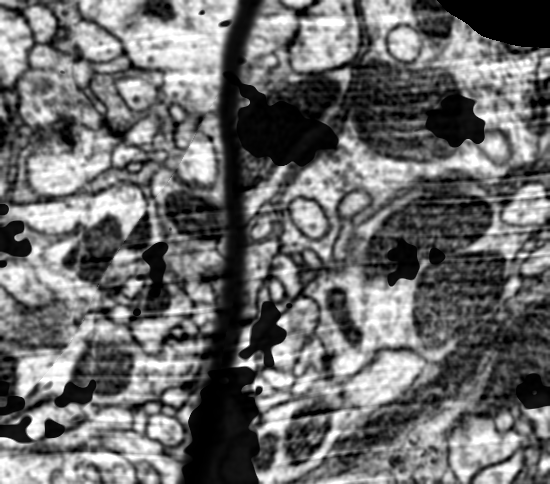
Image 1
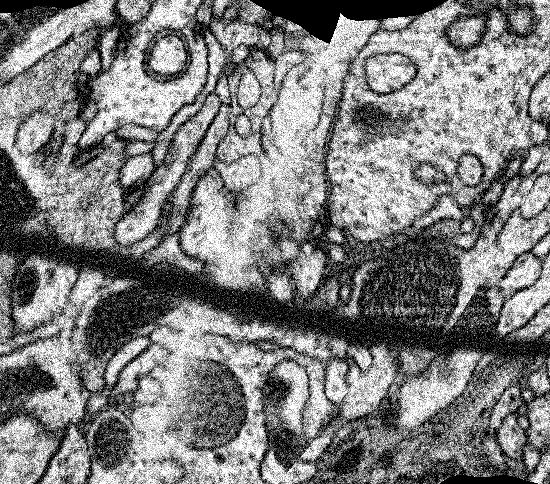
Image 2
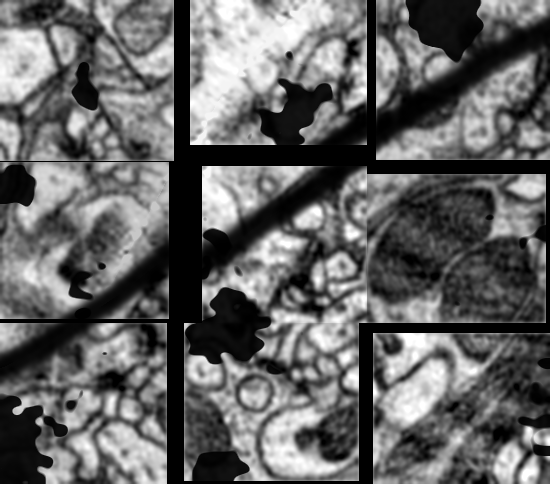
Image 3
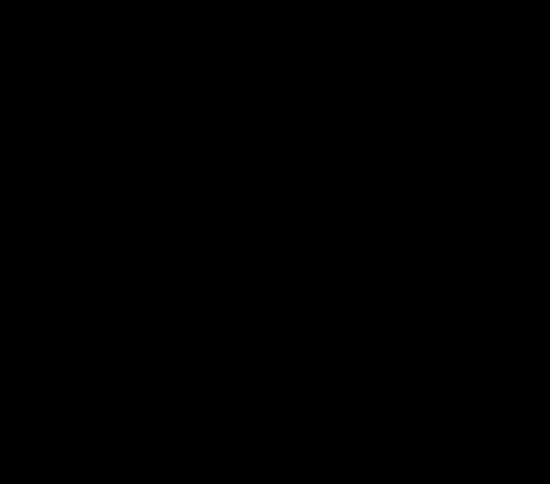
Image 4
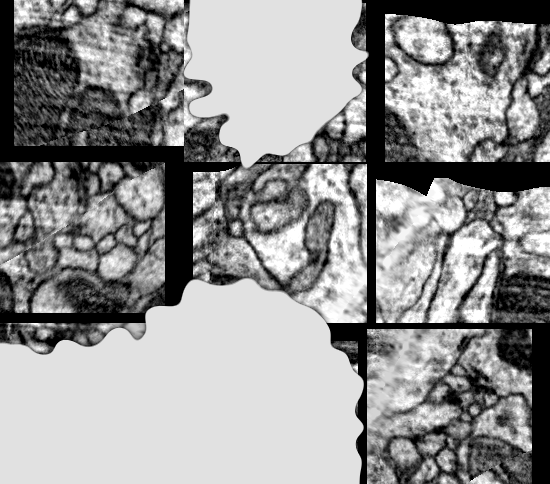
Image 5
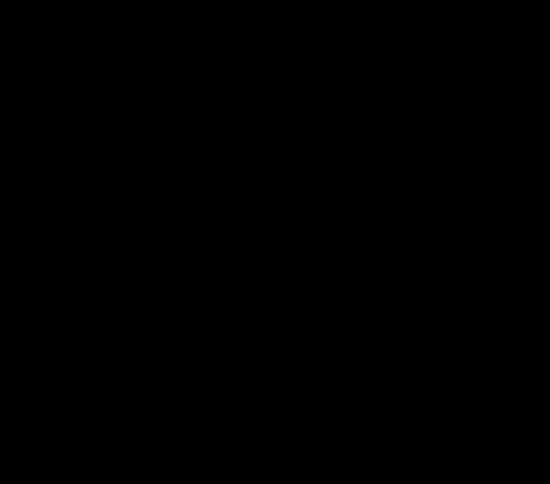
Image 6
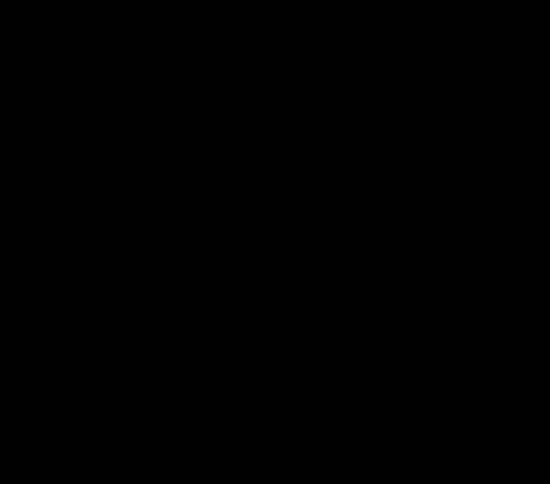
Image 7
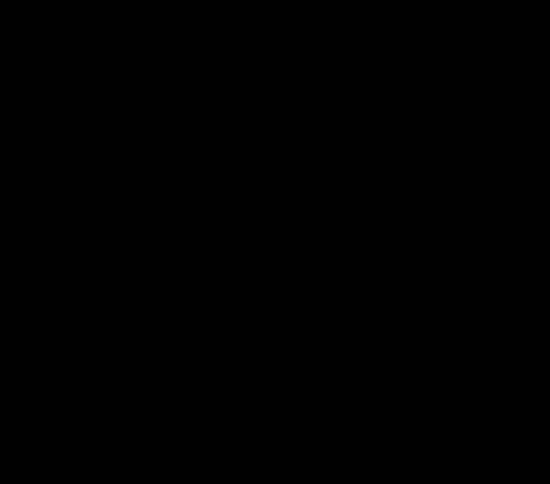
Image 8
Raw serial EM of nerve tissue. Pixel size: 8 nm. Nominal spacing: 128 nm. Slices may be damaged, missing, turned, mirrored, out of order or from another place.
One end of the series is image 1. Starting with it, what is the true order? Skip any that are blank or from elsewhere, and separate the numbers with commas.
1, 3, 5, 2

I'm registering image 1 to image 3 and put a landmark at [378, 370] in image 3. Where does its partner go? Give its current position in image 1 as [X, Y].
[326, 371]

